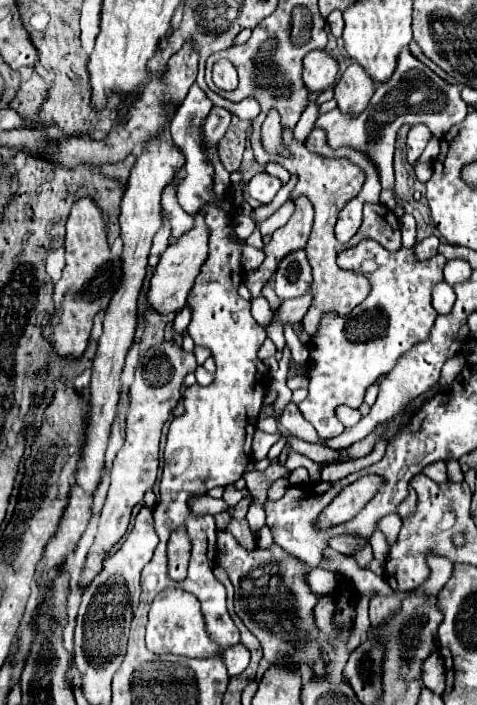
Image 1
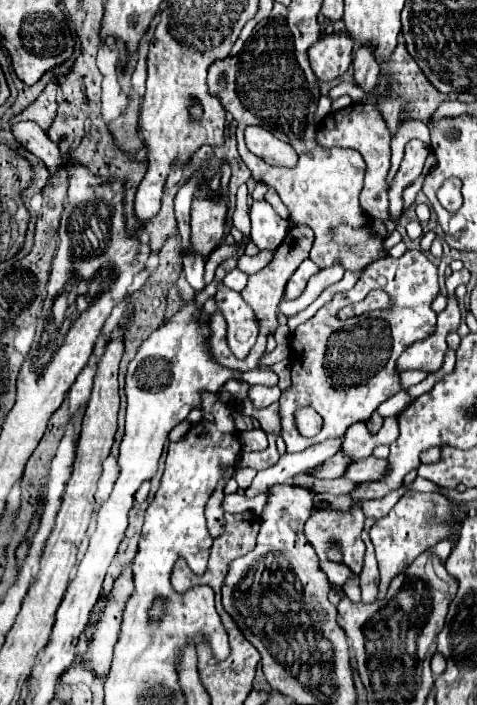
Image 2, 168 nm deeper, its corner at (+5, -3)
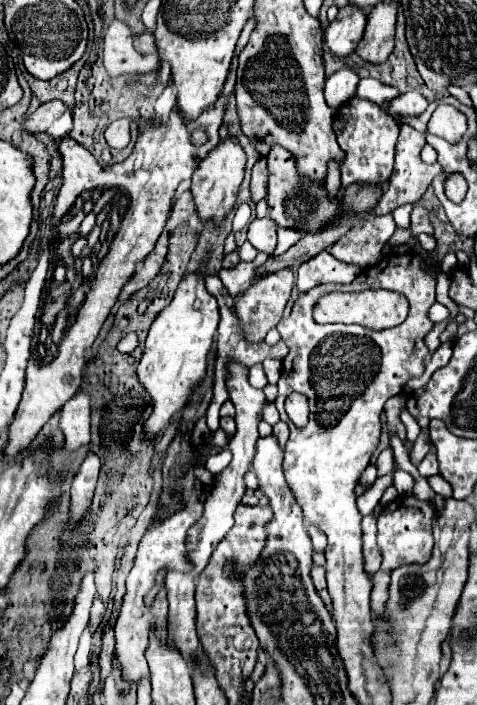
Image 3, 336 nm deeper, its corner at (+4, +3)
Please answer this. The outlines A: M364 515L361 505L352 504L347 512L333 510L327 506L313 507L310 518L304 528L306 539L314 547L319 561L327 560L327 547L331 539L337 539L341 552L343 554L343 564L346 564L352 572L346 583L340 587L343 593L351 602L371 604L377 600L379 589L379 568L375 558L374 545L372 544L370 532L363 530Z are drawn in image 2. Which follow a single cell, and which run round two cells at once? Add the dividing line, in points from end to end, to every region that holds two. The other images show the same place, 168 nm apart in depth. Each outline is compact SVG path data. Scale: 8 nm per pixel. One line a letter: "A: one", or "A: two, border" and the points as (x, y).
A: two, border (363, 530), (360, 536), (365, 550), (358, 576), (361, 600)

